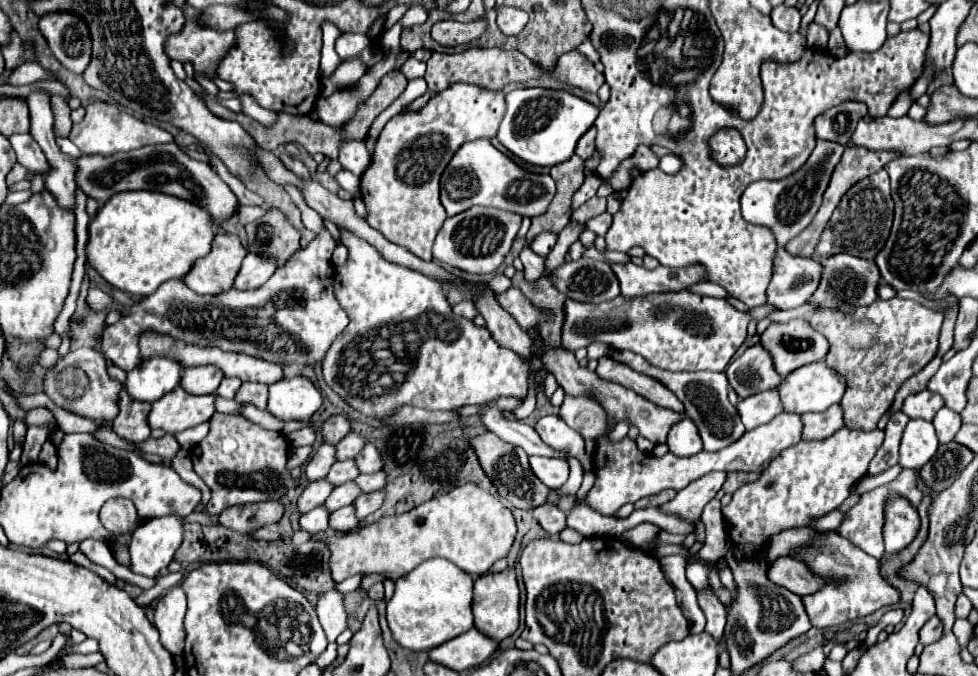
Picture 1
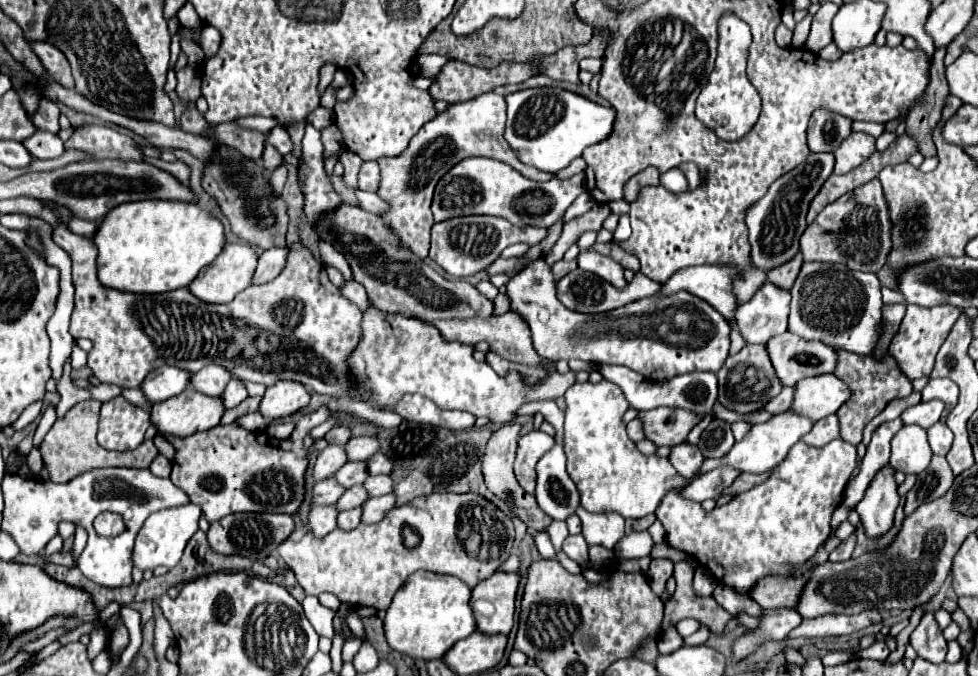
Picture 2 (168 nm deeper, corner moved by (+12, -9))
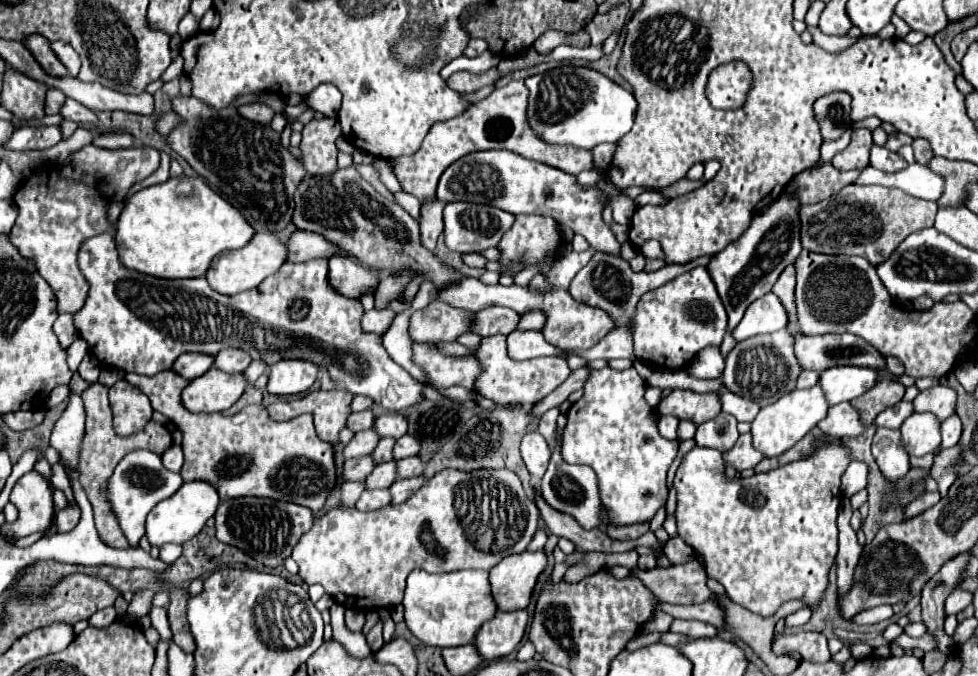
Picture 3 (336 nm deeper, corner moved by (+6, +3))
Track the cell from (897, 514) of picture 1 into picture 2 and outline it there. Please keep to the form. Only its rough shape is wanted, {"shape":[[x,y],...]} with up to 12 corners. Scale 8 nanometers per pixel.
{"shape":[[895,468],[869,484],[857,512],[867,536],[893,526],[899,504]]}

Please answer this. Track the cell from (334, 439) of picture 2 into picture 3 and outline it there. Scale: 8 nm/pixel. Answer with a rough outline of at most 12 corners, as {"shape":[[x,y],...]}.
{"shape":[[371,410],[353,412],[347,428],[353,432],[373,428]]}

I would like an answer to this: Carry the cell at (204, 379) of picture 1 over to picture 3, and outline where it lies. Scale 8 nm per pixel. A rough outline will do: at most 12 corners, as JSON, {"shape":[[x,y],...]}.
{"shape":[[221,350],[213,368],[239,374],[251,358],[243,350]]}

